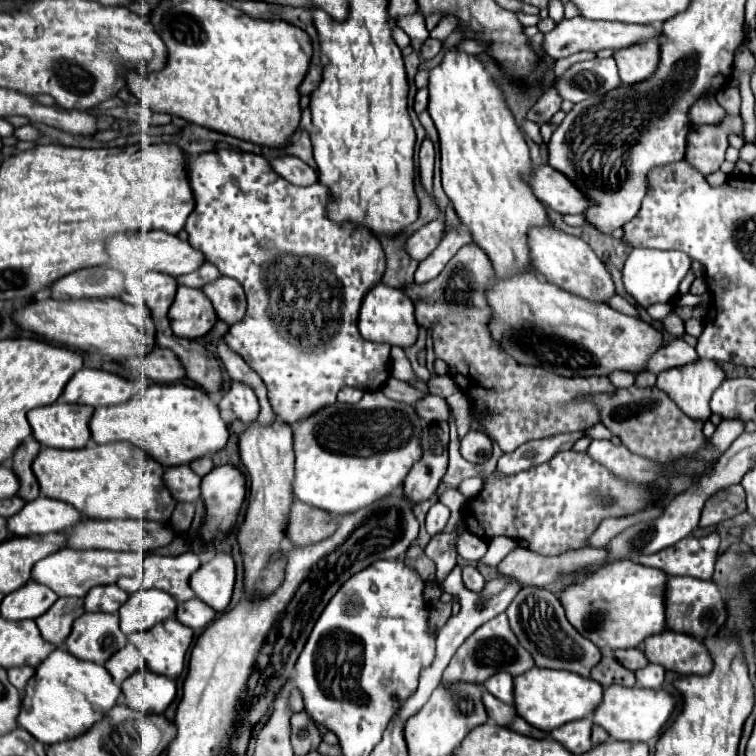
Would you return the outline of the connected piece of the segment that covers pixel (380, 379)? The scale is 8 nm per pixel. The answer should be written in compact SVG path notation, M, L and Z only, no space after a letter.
M217 148L189 156L187 176L195 196L195 210L185 224L189 244L201 250L207 262L215 264L223 276L237 278L243 286L247 312L229 328L225 342L261 376L275 416L295 424L321 406L333 404L337 392L345 386L365 392L381 388L391 372L391 346L369 342L357 330L361 300L385 272L385 254L377 236L357 222L329 220L327 204L331 202L331 192L323 184L289 184L273 172L263 156L251 152Z

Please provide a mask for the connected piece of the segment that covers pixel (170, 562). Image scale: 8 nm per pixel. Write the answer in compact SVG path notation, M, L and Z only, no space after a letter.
M185 552L179 556L147 554L141 590L157 588L171 594L177 602L191 600L195 592L189 588L189 578L197 568L199 568L199 556L193 552Z

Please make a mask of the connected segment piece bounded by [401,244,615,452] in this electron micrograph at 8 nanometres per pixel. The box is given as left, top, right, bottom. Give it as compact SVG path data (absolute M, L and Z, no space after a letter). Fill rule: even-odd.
M467 244L463 246L445 266L445 270L435 278L425 284L407 284L401 290L413 300L415 304L415 318L421 326L429 328L433 332L433 348L437 358L445 360L449 364L449 374L461 388L461 392L477 406L489 406L493 414L485 420L485 432L493 436L503 452L513 452L521 444L529 440L539 440L539 438L549 438L557 434L567 434L567 432L581 432L593 424L599 422L599 412L597 408L587 402L587 400L577 400L581 394L597 394L597 392L613 392L615 386L609 382L607 376L589 376L589 378L563 378L553 372L545 372L541 368L529 368L517 364L509 354L501 352L497 348L497 342L493 342L489 330L487 330L487 320L491 316L491 310L485 302L485 286L489 284L493 276L493 266L489 256L477 246L477 244Z

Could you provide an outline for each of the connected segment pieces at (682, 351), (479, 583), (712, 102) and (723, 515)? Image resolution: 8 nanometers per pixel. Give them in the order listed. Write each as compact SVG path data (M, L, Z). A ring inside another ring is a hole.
M675 338L671 342L667 342L661 350L657 350L649 362L645 364L645 370L649 372L663 372L667 368L673 368L673 366L683 366L683 364L689 364L693 360L697 360L697 352L693 346L689 346L687 342L683 342L681 338Z
M465 564L465 566L461 566L461 570L463 570L463 582L465 582L465 586L467 586L469 590L473 590L473 592L483 590L485 580L483 580L483 576L479 574L479 570L477 570L475 566Z
M705 96L705 98L697 100L697 104L693 104L693 108L689 110L689 118L691 118L693 124L711 124L711 126L717 126L717 124L723 122L725 114L727 112L719 106L715 96Z
M739 484L723 488L721 492L709 496L709 500L705 502L705 506L701 510L699 528L707 528L707 526L719 524L723 520L729 520L729 518L741 514L745 508L747 508L745 490Z

